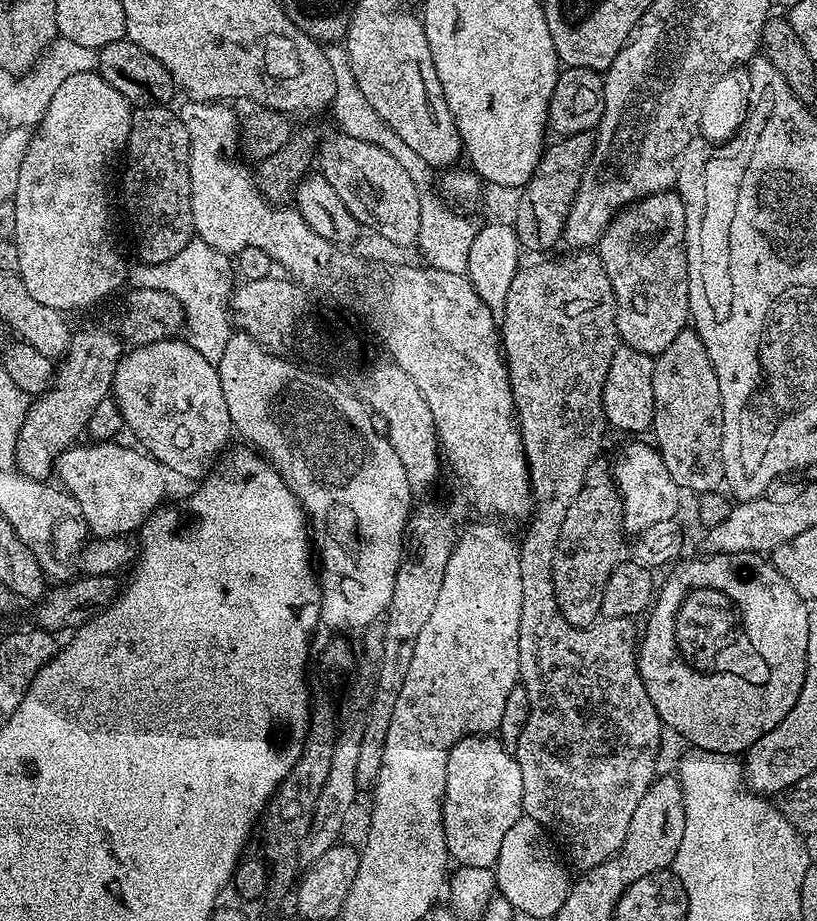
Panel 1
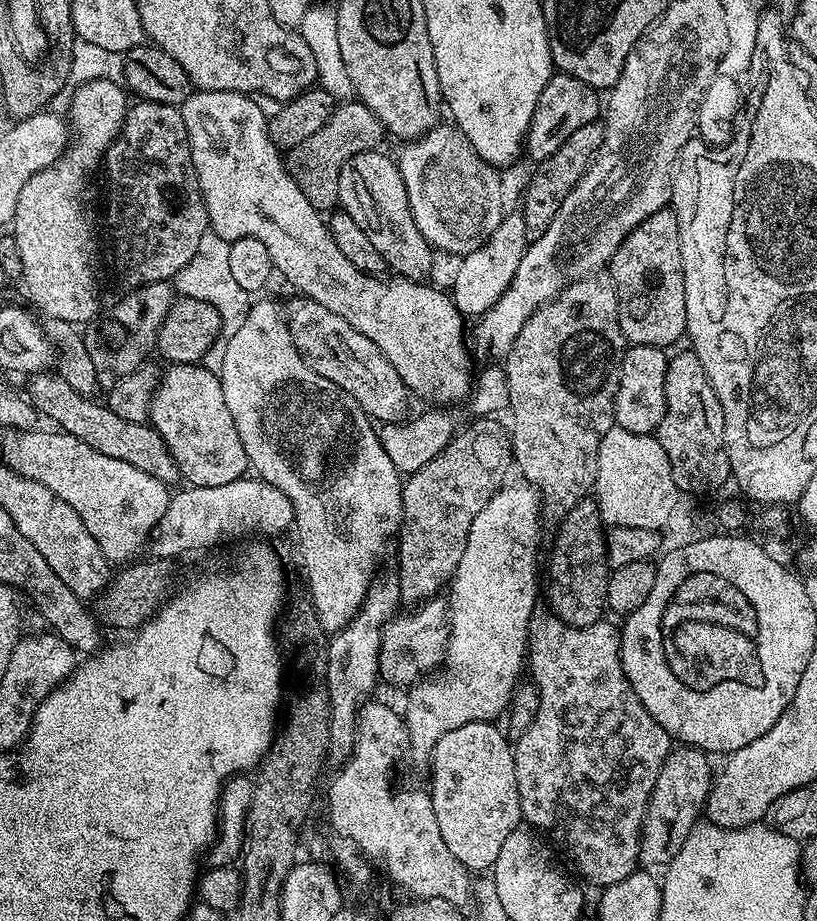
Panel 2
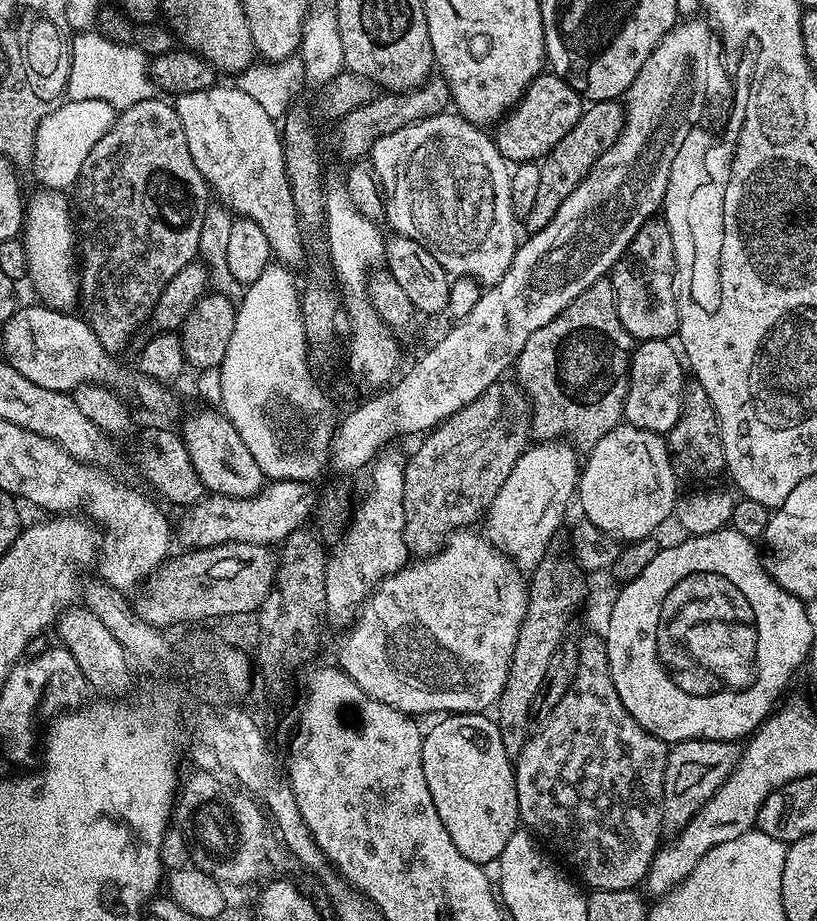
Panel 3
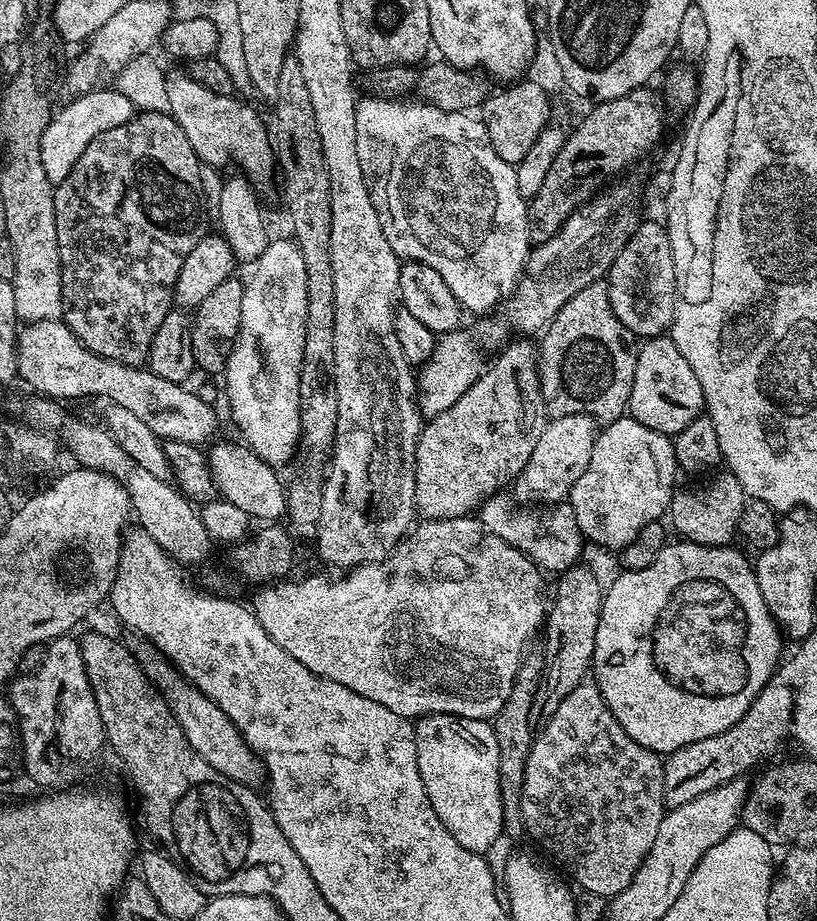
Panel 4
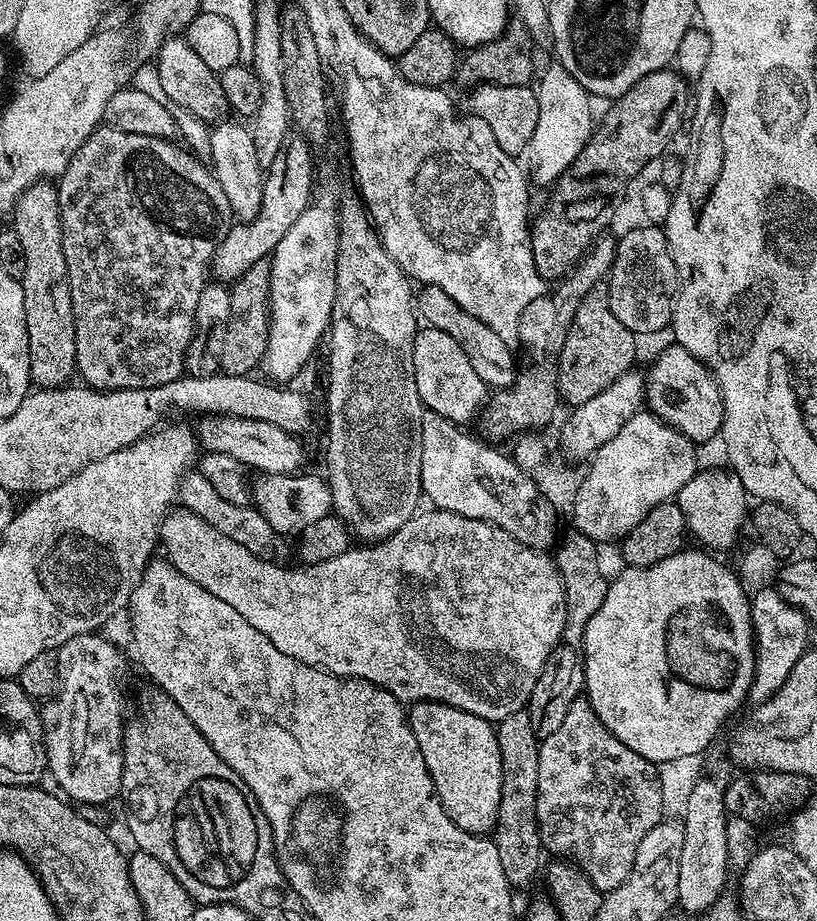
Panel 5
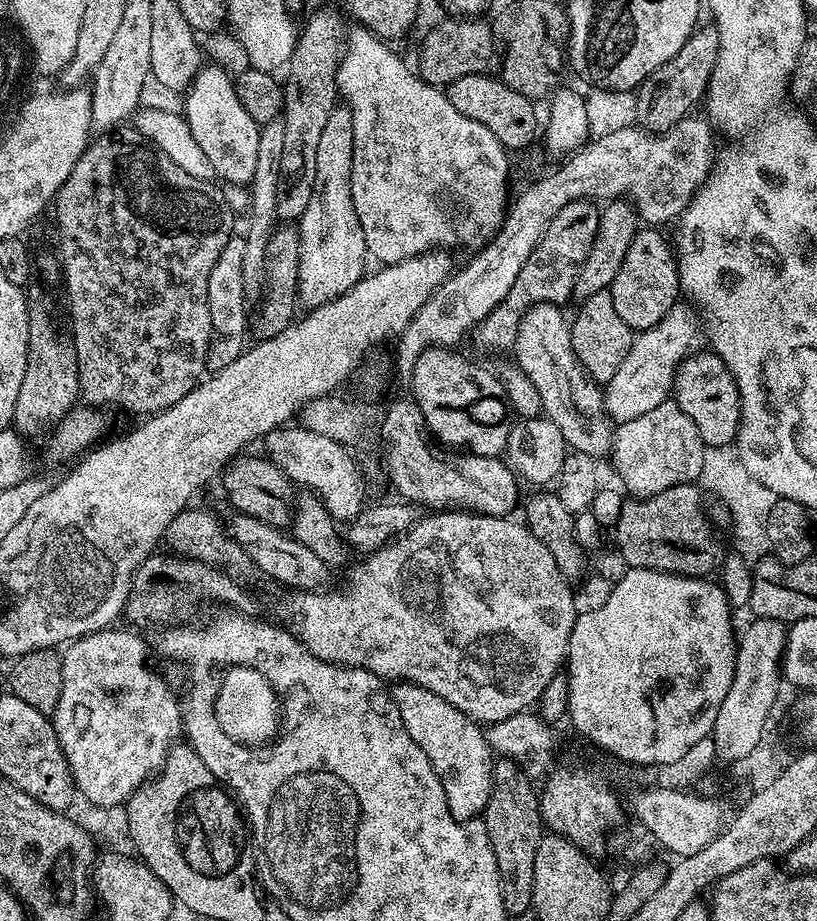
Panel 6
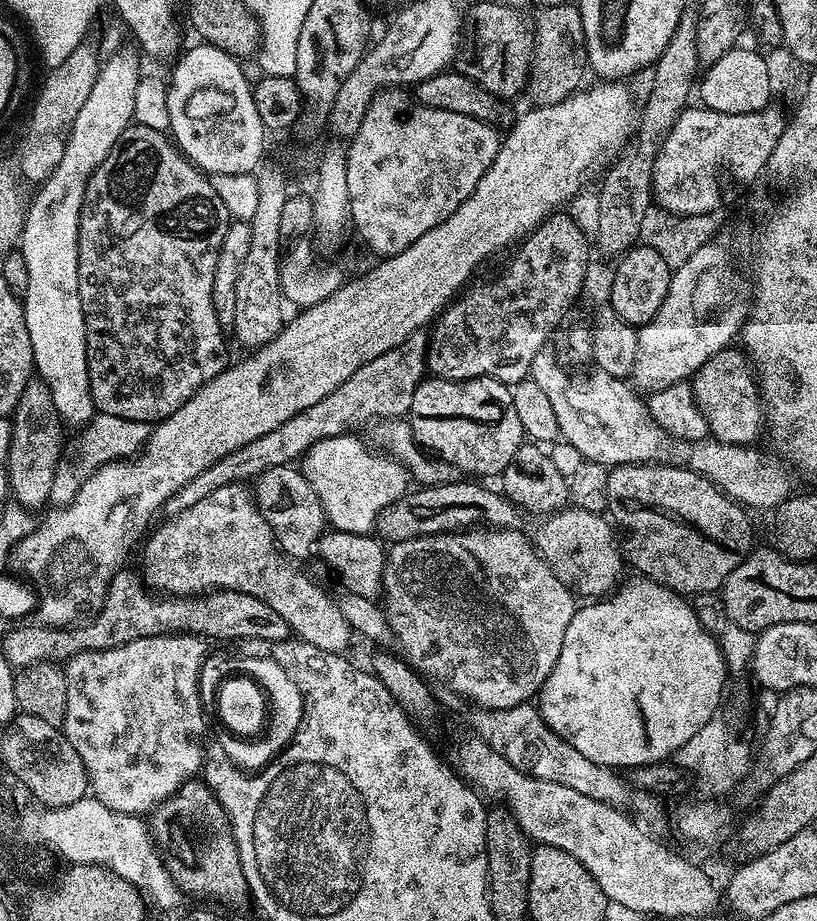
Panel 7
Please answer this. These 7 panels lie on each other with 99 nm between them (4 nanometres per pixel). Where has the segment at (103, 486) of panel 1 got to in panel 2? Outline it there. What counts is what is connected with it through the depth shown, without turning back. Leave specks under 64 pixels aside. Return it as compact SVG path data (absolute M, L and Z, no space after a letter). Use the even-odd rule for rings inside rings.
M17 431L13 435L8 444L8 467L46 486L66 506L74 506L109 562L120 566L131 561L132 554L147 543L150 532L165 513L169 485L146 474L146 470L138 470L138 466L130 466L130 462L122 462L122 458L102 454L69 432L38 431Z

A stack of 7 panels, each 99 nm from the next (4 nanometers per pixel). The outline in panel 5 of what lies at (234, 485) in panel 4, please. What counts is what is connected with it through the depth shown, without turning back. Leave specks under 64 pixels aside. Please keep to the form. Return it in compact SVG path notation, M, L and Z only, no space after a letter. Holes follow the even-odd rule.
M269 472L255 477L250 488L254 506L274 526L279 536L299 537L308 528L332 512L332 491L328 489L327 479L320 476L304 476L286 472ZM257 479L257 480L256 480Z

